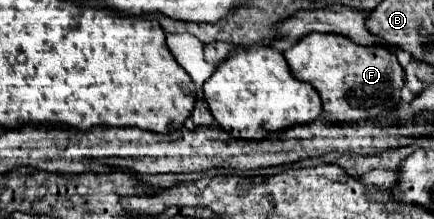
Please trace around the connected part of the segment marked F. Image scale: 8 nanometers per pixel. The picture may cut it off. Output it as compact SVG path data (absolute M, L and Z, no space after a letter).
M309 33L283 55L291 73L317 89L323 101L323 117L329 123L375 119L401 101L403 67L395 53L383 45L357 45L337 33Z

